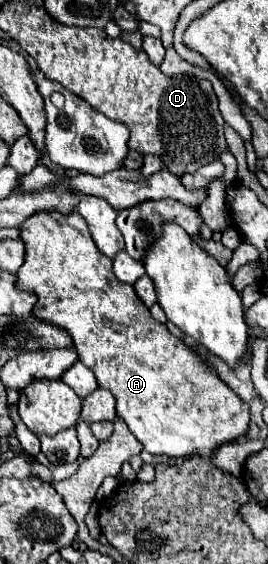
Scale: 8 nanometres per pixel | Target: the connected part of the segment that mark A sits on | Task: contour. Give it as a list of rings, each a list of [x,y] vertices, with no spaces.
[[[74,209],[70,211],[70,215],[62,215],[60,211],[40,211],[40,213],[34,213],[30,215],[30,219],[26,219],[26,223],[22,223],[20,227],[20,239],[24,241],[24,249],[26,249],[26,259],[24,259],[24,265],[18,269],[16,273],[16,287],[20,291],[28,291],[28,293],[34,293],[38,297],[32,313],[36,319],[40,321],[46,321],[46,323],[52,323],[60,329],[64,329],[72,341],[74,341],[74,347],[76,347],[76,353],[80,357],[80,361],[92,369],[96,381],[98,381],[98,387],[102,389],[108,389],[114,399],[116,399],[116,413],[118,417],[124,419],[124,423],[128,425],[128,429],[134,433],[134,437],[144,445],[144,449],[148,453],[154,453],[154,455],[166,455],[166,457],[172,457],[172,459],[180,459],[180,457],[190,457],[190,455],[202,455],[202,457],[208,457],[218,445],[222,443],[228,443],[228,441],[234,441],[238,437],[242,437],[246,431],[248,431],[248,421],[250,421],[250,415],[248,415],[248,407],[246,403],[242,403],[238,399],[238,395],[234,395],[218,377],[216,373],[212,371],[212,367],[208,367],[190,347],[186,347],[182,343],[182,339],[176,339],[168,329],[166,325],[158,323],[156,319],[152,319],[150,311],[146,309],[146,305],[134,295],[134,287],[128,285],[128,283],[122,283],[114,273],[112,273],[112,259],[108,259],[106,255],[102,255],[98,251],[98,247],[94,245],[92,237],[90,237],[90,231],[88,231],[88,225],[82,221],[82,215]]]

